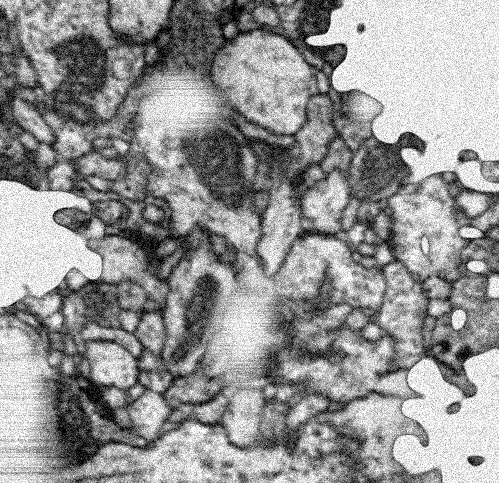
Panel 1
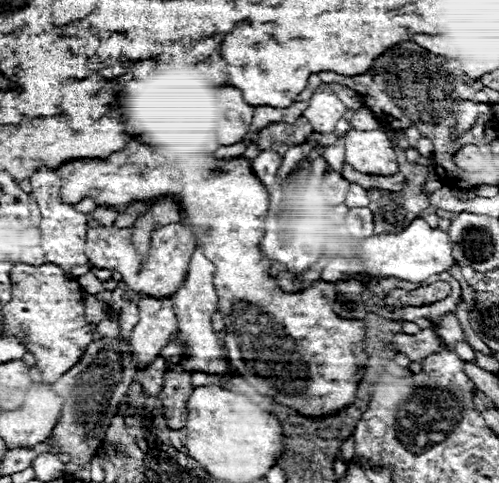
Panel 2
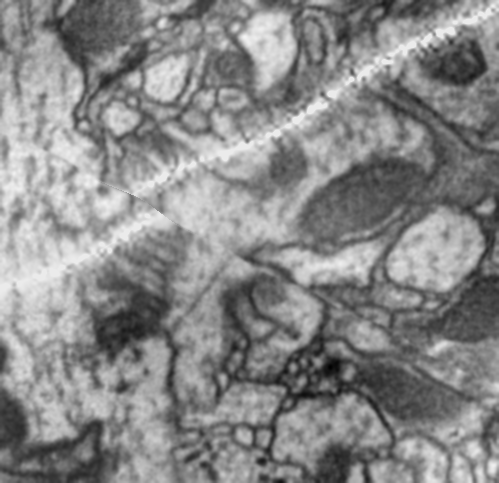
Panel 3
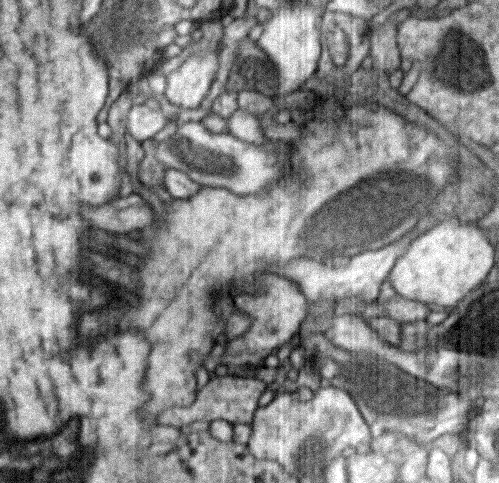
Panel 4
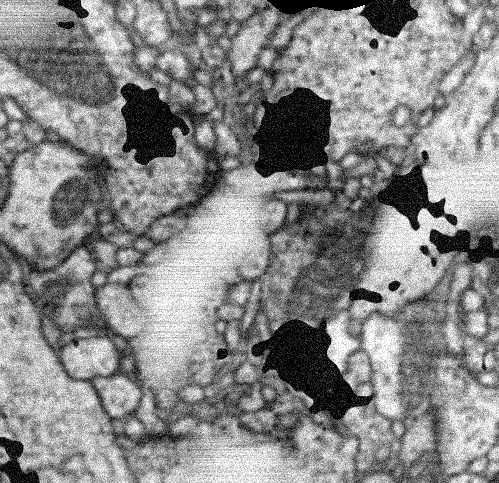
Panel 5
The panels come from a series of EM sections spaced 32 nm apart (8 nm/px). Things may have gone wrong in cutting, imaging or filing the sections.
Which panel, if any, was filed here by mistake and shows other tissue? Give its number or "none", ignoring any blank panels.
5

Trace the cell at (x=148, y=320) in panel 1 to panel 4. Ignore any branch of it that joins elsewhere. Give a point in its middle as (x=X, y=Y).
(x=215, y=124)

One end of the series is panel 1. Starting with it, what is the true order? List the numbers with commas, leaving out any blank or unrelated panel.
1, 2, 3, 4

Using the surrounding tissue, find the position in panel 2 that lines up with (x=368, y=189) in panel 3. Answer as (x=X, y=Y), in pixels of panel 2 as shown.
(x=280, y=357)

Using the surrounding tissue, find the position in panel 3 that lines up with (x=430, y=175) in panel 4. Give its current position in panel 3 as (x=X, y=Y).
(x=422, y=163)

